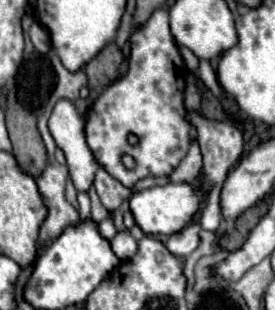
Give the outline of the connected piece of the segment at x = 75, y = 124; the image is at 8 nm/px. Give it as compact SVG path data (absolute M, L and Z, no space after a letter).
M66 99L58 101L50 115L48 127L56 145L66 155L66 165L70 169L74 187L86 193L100 165L88 149L88 143L84 141L84 119L78 115L74 103Z

